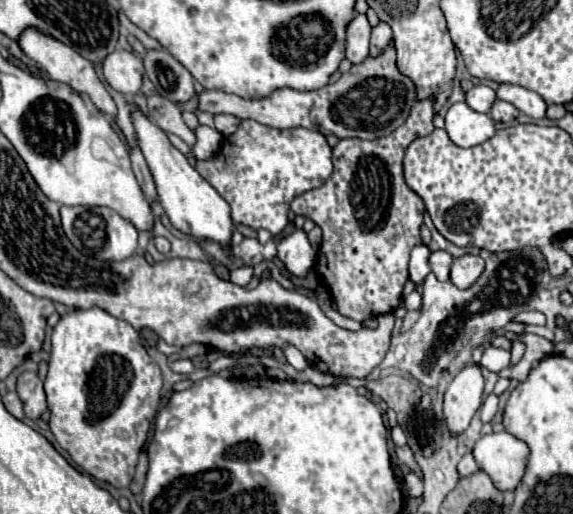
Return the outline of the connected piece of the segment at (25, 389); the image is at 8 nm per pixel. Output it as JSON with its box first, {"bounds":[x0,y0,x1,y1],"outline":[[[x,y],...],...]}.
{"bounds":[17,372,47,420],"outline":[[[23,372],[17,380],[17,394],[23,402],[25,416],[31,420],[39,420],[41,414],[47,410],[43,382],[39,380],[37,372]]]}

